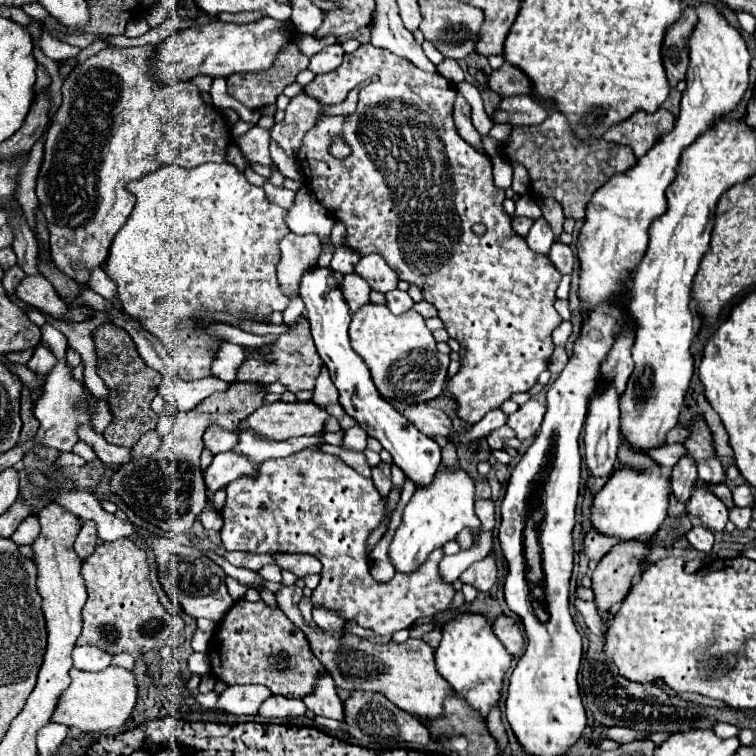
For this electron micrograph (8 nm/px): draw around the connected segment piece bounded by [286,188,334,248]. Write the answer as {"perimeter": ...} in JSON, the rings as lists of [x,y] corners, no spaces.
{"perimeter":[[[302,188],[296,192],[294,206],[290,208],[286,216],[288,228],[296,234],[318,234],[320,240],[326,240],[328,246],[332,248],[330,242],[330,230],[334,226],[334,218],[326,212],[326,208],[310,194],[308,188]]]}

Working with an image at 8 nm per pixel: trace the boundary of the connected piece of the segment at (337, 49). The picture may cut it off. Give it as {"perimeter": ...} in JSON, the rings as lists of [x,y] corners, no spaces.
{"perimeter":[[[332,44],[324,50],[320,50],[314,58],[310,58],[308,70],[314,74],[328,74],[330,70],[336,70],[342,64],[344,58],[344,48],[340,44]]]}

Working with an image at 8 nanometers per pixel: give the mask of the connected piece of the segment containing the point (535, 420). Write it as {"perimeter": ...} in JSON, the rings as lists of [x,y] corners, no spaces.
{"perimeter":[[[532,398],[524,406],[520,406],[514,414],[508,416],[506,426],[510,426],[516,432],[516,438],[518,440],[528,440],[540,428],[540,422],[544,418],[544,412],[546,412],[546,406]]]}

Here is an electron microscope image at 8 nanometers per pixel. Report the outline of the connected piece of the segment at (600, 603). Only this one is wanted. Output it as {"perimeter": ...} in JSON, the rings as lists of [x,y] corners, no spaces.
{"perimeter":[[[644,540],[618,542],[598,562],[592,574],[592,590],[596,594],[596,606],[600,610],[612,610],[626,598],[648,550],[648,542]]]}

